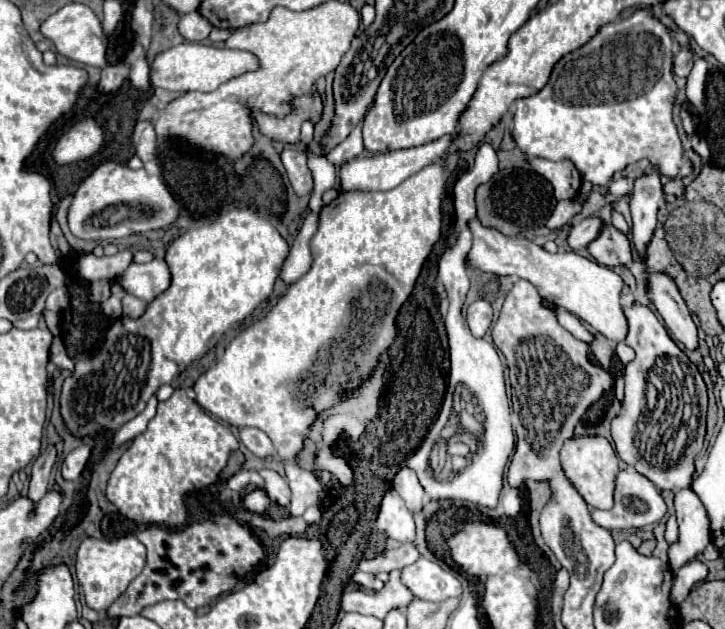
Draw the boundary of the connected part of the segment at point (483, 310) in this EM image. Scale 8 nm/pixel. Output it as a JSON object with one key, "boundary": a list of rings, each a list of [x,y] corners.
{"boundary":[[[476,299],[466,309],[466,321],[474,337],[484,337],[492,323],[492,305],[486,299]]]}

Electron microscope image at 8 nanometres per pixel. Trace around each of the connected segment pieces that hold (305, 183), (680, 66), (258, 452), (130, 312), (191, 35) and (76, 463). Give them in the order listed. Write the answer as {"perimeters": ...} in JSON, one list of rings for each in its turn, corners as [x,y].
{"perimeters":[[[[286,147],[280,153],[282,165],[288,173],[288,179],[292,183],[292,189],[298,197],[304,197],[312,191],[314,181],[312,181],[312,173],[308,169],[308,153],[306,151],[296,151],[292,147]]],[[[680,49],[674,57],[674,73],[678,77],[686,77],[694,65],[694,53],[690,49]]],[[[244,427],[244,429],[238,429],[238,437],[256,457],[274,455],[274,445],[272,445],[270,437],[264,431],[252,429],[252,427]]],[[[126,295],[126,297],[122,299],[122,305],[126,307],[126,315],[128,315],[128,317],[140,317],[140,315],[144,313],[144,303],[142,303],[140,299],[132,297],[132,295]]],[[[194,11],[194,13],[186,13],[180,17],[178,31],[188,41],[204,41],[204,39],[208,39],[212,25],[198,11]]],[[[82,445],[78,449],[74,449],[62,463],[62,477],[66,481],[76,481],[82,473],[82,469],[86,467],[86,461],[90,457],[90,447]]]]}

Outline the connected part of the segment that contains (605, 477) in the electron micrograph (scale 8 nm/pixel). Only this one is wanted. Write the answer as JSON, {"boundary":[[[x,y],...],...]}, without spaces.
{"boundary":[[[604,437],[568,439],[562,447],[562,465],[570,483],[578,489],[584,501],[594,509],[612,509],[614,505],[614,477],[618,473],[618,455]]]}

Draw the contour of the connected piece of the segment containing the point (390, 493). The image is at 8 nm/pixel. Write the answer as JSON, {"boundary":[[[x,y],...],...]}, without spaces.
{"boundary":[[[388,489],[384,493],[384,499],[380,503],[376,527],[384,531],[390,539],[406,543],[414,539],[414,519],[406,503],[398,497],[394,489]]]}

